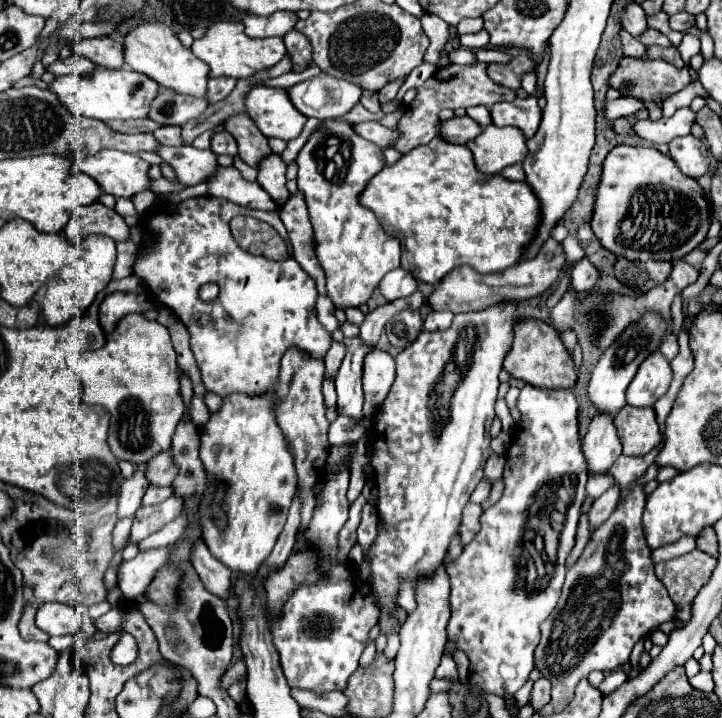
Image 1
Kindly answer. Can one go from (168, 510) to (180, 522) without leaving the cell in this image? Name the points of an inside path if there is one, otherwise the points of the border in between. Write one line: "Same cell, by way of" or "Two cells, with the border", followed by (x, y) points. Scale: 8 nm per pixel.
Two cells, with the border (138, 543), (140, 543), (144, 538), (151, 536), (154, 532), (160, 531), (166, 524), (169, 524), (172, 520), (175, 520), (181, 513), (184, 512)

